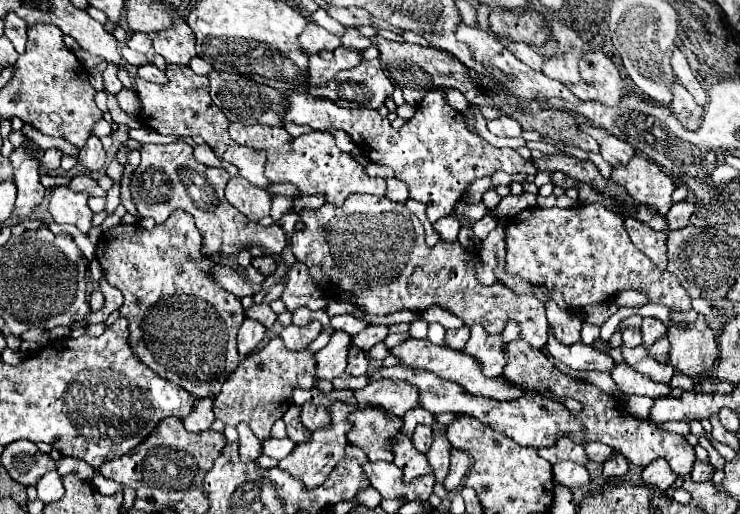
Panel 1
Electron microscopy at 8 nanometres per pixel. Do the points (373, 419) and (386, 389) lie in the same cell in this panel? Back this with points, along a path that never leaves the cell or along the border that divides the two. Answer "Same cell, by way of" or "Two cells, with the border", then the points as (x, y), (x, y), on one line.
Two cells, with the border (360, 409), (364, 409), (366, 407), (374, 407), (378, 409), (384, 409), (384, 411), (393, 413), (395, 414), (395, 416), (403, 417)

